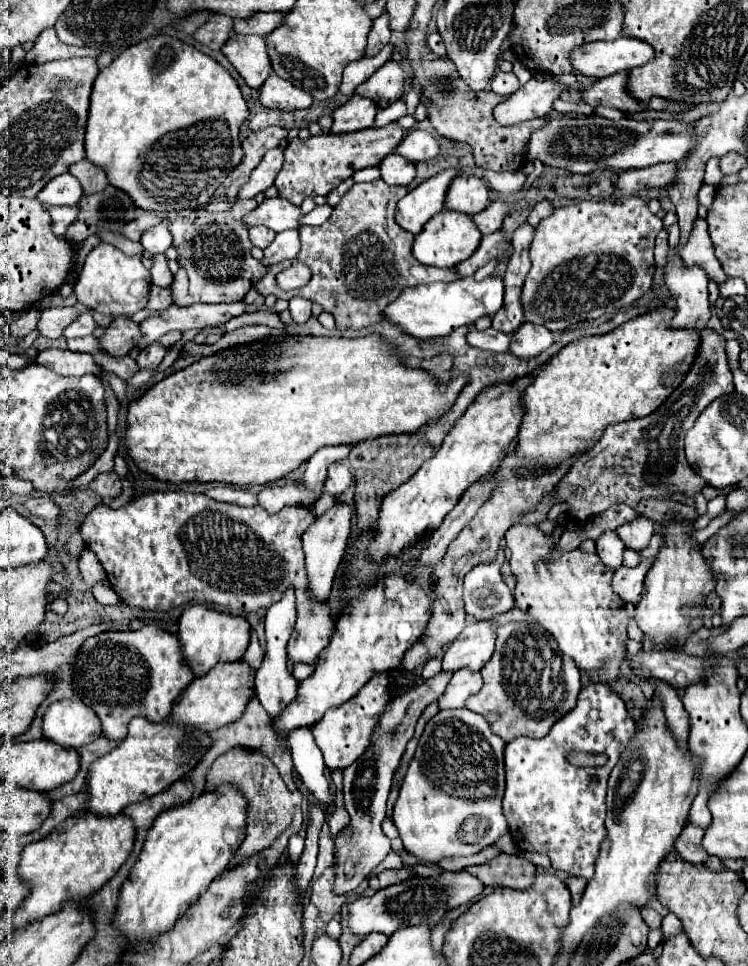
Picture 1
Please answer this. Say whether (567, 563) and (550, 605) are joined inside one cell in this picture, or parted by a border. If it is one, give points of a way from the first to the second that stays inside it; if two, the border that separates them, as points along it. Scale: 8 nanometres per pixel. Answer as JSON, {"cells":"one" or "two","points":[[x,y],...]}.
{"cells":"one","points":[[562,584]]}

